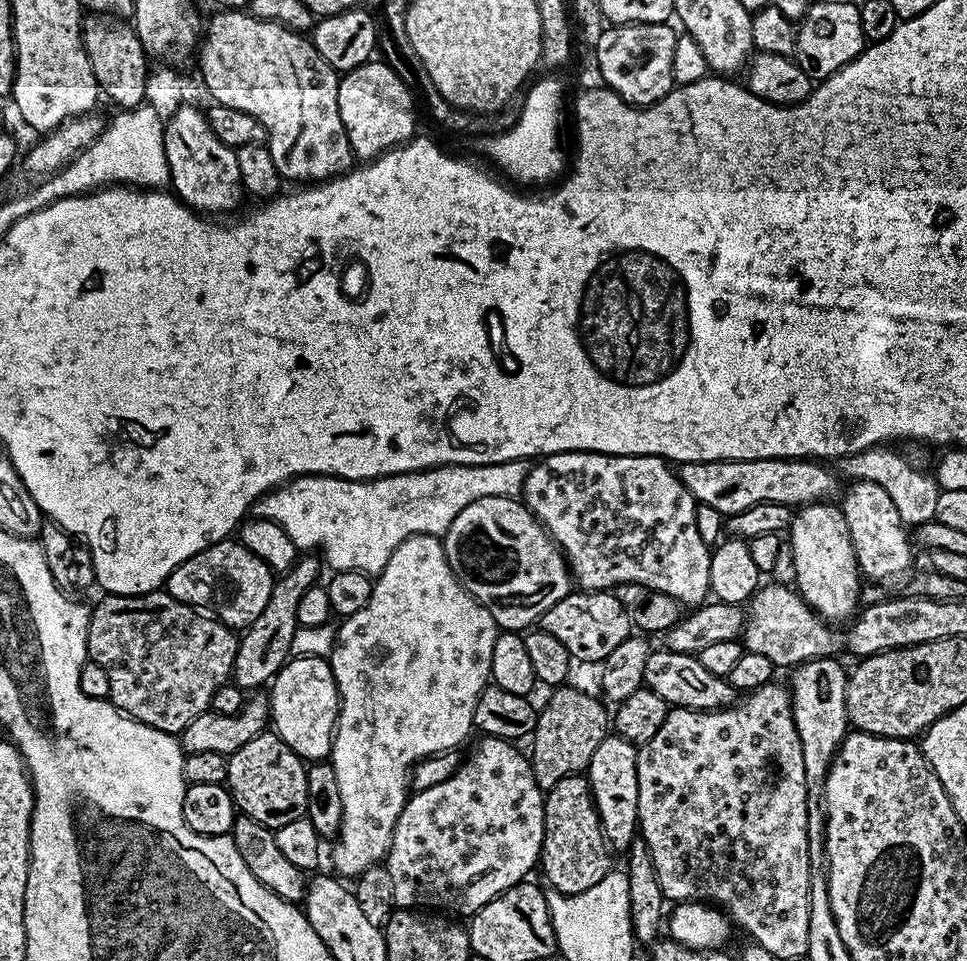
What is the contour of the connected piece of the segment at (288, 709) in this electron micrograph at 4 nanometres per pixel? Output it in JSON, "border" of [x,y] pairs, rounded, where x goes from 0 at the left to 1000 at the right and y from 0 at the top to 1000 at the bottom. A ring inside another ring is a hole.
{"border":[[[303,682],[298,690],[287,697],[287,701],[279,709],[281,721],[276,721],[279,753],[286,766],[308,785],[315,793],[335,793],[343,785],[343,766],[347,762],[347,748],[352,742],[352,723],[347,707],[343,700],[342,690],[331,683]]]}

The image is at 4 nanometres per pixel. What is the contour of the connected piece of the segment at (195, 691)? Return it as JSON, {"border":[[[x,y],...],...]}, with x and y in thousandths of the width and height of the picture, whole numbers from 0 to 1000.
{"border":[[[172,614],[148,616],[145,620],[108,618],[104,621],[93,633],[91,687],[110,697],[110,706],[114,706],[112,727],[129,745],[137,745],[159,760],[189,763],[201,747],[218,738],[223,719],[237,711],[248,671],[245,659],[198,629],[184,626]]]}

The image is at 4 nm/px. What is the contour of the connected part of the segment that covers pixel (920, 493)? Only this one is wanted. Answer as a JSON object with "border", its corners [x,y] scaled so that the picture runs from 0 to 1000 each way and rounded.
{"border":[[[907,464],[898,466],[896,469],[885,470],[883,473],[868,475],[861,482],[861,491],[866,496],[879,502],[887,499],[907,502],[908,506],[912,506],[916,514],[923,519],[925,527],[929,529],[932,544],[948,549],[958,542],[967,540],[970,518],[974,510],[961,492],[959,494],[949,489],[933,473],[920,467]]]}

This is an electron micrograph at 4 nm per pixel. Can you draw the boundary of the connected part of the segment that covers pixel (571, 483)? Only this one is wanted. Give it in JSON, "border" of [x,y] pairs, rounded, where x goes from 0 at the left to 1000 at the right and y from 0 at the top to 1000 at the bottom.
{"border":[[[574,470],[572,475],[564,475],[557,481],[551,482],[546,489],[546,496],[542,503],[540,513],[540,523],[545,527],[554,536],[554,540],[567,550],[568,558],[574,562],[583,582],[587,584],[587,590],[594,600],[595,607],[603,615],[619,616],[622,614],[636,613],[636,608],[663,608],[666,614],[693,618],[704,630],[718,633],[733,623],[734,613],[734,585],[736,584],[736,574],[734,567],[726,564],[726,556],[722,556],[722,539],[720,538],[721,522],[705,506],[702,494],[695,491],[681,475],[630,475],[628,470]]]}

